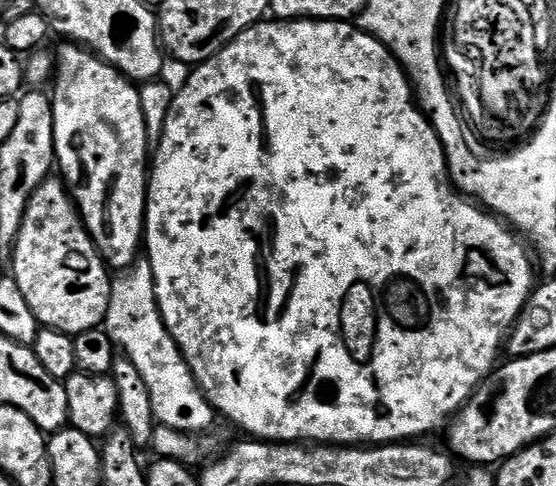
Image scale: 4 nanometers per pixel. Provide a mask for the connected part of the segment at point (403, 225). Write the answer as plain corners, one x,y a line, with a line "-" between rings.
293,19
293,20
291,20
291,21
271,21
271,22
272,22
272,23
268,23
268,22
269,22
269,21
261,21
261,22
259,22
259,23
256,23
256,24
255,24
255,25
254,25
254,26
253,26
253,27
248,27
248,28
247,28
247,29
246,29
246,30
245,30
245,31
243,31
243,32
242,32
242,33
238,33
238,34
237,34
237,35
236,35
236,36
234,36
234,37
233,37
233,39
232,39
232,40
230,40
230,41
229,41
229,42
228,42
228,43
227,43
227,44
226,44
226,46
224,46
224,47
223,47
223,48
222,48
222,50
221,50
221,51
219,51
219,52
218,52
218,53
214,53
214,54
213,54
213,55
211,55
211,56
210,56
210,57
209,57
209,59
207,59
207,61
205,61
205,62
204,62
204,63
198,63
198,64
195,64
195,66
193,66
193,67
192,67
192,68
191,68
191,71
192,71
192,76
190,76
190,77
189,77
189,79
188,79
188,80
186,80
186,81
185,81
185,83
184,83
184,84
182,84
182,85
181,85
181,87
180,87
180,91
179,91
179,87
178,87
178,90
177,90
177,91
176,91
176,92
175,92
175,94
173,94
173,96
172,96
172,108
171,108
171,109
170,109
170,113
169,113
169,114
168,114
168,116
167,116
167,117
166,117
166,125
165,125
165,126
164,126
164,128
163,128
163,129
162,129
162,137
161,137
161,138
160,138
160,140
158,140
158,142
157,142
157,143
155,143
155,145
154,145
154,154
153,154
153,155
152,155
152,156
151,156
151,159
150,159
150,174
149,174
149,177
148,177
148,205
147,205
147,207
145,207
145,209
144,209
144,238
143,238
143,242
144,242
144,243
145,243
145,244
146,244
146,257
147,257
147,259
148,259
148,260
149,260
149,261
150,261
150,265
151,265
151,266
152,266
152,272
153,272
153,273
154,273
154,281
155,281
155,282
156,282
156,303
157,303
157,305
159,305
159,306
160,306
160,312
161,312
161,313
162,313
162,321
163,321
163,322
164,322
164,324
165,324
165,325
166,325
166,329
167,329
167,330
168,330
168,332
169,332
169,333
170,333
170,337
174,337
174,341
175,341
175,342
176,342
176,344
177,344
177,345
178,345
178,349
179,349
179,350
180,350
180,352
181,352
181,353
182,353
182,357
183,357
183,358
184,358
184,360
185,360
185,361
186,361
186,365
187,365
187,366
188,366
188,368
190,368
190,370
192,370
192,372
193,372
193,373
194,373
194,377
195,377
195,378
196,378
196,384
198,384
198,386
199,386
199,387
201,387
201,389
202,389
202,390
204,390
204,395
205,395
205,397
206,397
206,398
208,398
208,403
209,403
209,405
210,405
210,406
211,406
211,407
212,407
212,410
213,410
213,412
216,412
216,413
219,413
219,414
220,414
220,411
221,411
221,413
222,413
222,414
224,414
224,415
225,415
225,417
226,417
226,418
228,418
228,419
229,419
229,421
230,421
230,422
232,422
232,423
233,423
233,425
234,425
234,426
236,426
236,427
241,427
241,429
242,429
242,430
244,430
244,431
245,431
245,433
246,433
246,434
245,434
245,436
248,436
248,437
251,437
251,438
253,438
253,439
263,439
263,440
265,440
265,441
267,441
267,442
269,442
269,443
303,443
303,444
305,444
305,445
396,445
396,444
399,444
399,443
400,443
400,442
401,442
401,441
412,441
412,440
415,440
415,439
412,439
412,438
414,438
414,437
415,437
415,435
428,435
428,434
430,434
430,433
431,433
431,431
436,431
436,430
438,430
438,429
439,429
439,427
440,427
440,426
441,426
441,427
440,427
440,430
441,430
441,428
443,428
443,427
444,427
444,426
445,426
445,423
446,423
446,420
447,420
447,419
448,419
448,418
449,418
449,417
451,417
451,416
453,416
453,415
455,415
455,414
456,414
456,412
457,412
457,411
459,411
459,410
460,410
460,408
461,408
461,407
463,407
463,406
464,406
464,404
465,404
465,403
467,403
467,401
468,401
468,399
469,399
469,398
470,398
470,397
471,397
471,396
472,396
472,394
473,394
473,393
474,393
474,392
475,392
475,391
476,391
476,389
477,389
477,387
479,387
479,386
480,386
480,384
481,384
481,383
483,383
483,382
484,382
484,380
485,380
485,379
487,379
487,378
488,378
488,376
489,376
489,375
491,375
491,374
492,374
492,372
493,372
493,370
494,370
494,368
495,368
495,367
496,367
496,366
497,366
497,363
498,363
498,360
496,360
496,358
498,358
498,357
499,357
499,355
500,355
500,351
501,351
501,355
502,355
502,348
503,348
503,347
504,347
504,346
505,346
505,343
506,343
506,340
507,340
507,338
508,338
508,332
509,332
509,331
511,331
511,329
512,329
512,326
513,326
513,325
514,325
514,324
516,324
516,318
518,318
518,317
519,317
519,316
520,316
520,311
521,311
521,310
522,310
522,309
523,309
523,308
524,308
524,305
525,305
525,303
527,303
527,301
528,301
528,298
530,298
530,297
531,297
531,296
532,296
532,292
533,292
533,290
534,290
534,284
535,284
535,283
536,283
536,282
537,282
537,279
536,279
536,275
537,275
537,276
538,276
538,271
537,271
537,268
536,268
536,267
535,267
535,266
534,266
534,259
533,259
533,256
532,256
532,255
531,255
531,254
530,254
530,251
529,251
529,248
528,248
528,247
527,247
527,246
526,246
526,243
525,243
525,240
524,240
524,239
523,239
523,238
520,238
520,237
518,237
518,235
517,235
517,232
516,232
516,231
515,231
515,230
512,230
512,229
510,229
510,227
509,227
509,224
507,224
507,223
505,223
505,222
504,222
504,220
503,220
503,219
501,219
501,218
499,218
499,217
497,217
497,216
495,216
495,215
493,215
493,214
491,214
491,213
489,213
489,212
488,212
488,211
487,211
487,210
484,210
484,209
481,209
481,208
480,208
480,207
479,207
479,206
477,206
477,204
476,204
476,203
475,203
475,202
473,202
473,200
472,200
472,199
471,199
471,198
468,198
468,197
465,197
465,196
463,196
463,195
461,195
461,194
460,194
460,192
459,192
459,191
457,191
457,190
456,190
456,188
455,188
455,186
454,186
454,184
453,184
453,181
452,181
452,178
451,178
451,177
449,177
449,175
448,175
448,158
446,158
446,156
444,156
444,146
443,146
443,145
442,145
442,141
441,141
441,140
440,140
440,138
439,138
439,137
438,137
438,133
437,133
437,132
436,132
436,130
434,130
434,128
433,128
433,127
432,127
432,123
431,123
431,121
429,121
429,119
428,119
428,116
427,116
427,115
425,115
425,114
424,114
424,112
423,112
423,111
421,111
421,110
420,110
420,105
419,105
419,103
417,103
417,101
416,101
416,97
415,97
415,94
414,94
414,92
413,92
413,90
412,90
412,80
411,80
411,79
409,79
409,78
408,78
408,75
407,75
407,74
406,74
406,73
405,73
405,72
404,72
404,67
403,67
403,66
402,66
402,65
401,65
401,63
400,63
400,62
399,62
399,61
398,61
398,60
396,60
396,56
395,56
395,55
393,55
393,54
392,54
392,52
391,52
391,50
390,50
390,47
389,47
389,44
388,44
388,43
383,43
383,42
382,42
382,41
378,41
378,40
377,40
377,39
375,39
375,38
374,38
374,37
373,37
373,35
371,35
371,34
370,34
370,33
366,33
366,32
365,32
365,31
364,31
364,30
363,30
363,29
361,29
361,28
360,28
360,26
358,26
358,25
357,25
357,24
356,24
356,23
355,23
355,22
352,22
352,21
341,21
341,20
339,20
339,19

